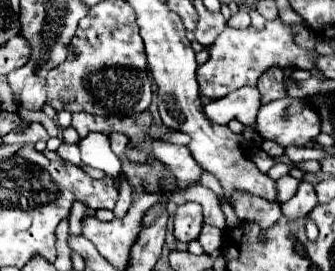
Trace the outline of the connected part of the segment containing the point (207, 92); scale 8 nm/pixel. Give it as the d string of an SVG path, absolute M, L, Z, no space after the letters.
M280 17L266 23L264 29L230 29L226 27L218 39L208 47L208 61L198 65L196 79L200 85L200 93L210 99L220 99L230 91L240 87L256 87L260 75L270 67L294 67L312 71L316 65L318 53L312 49L304 49L294 41L292 25L286 25Z

